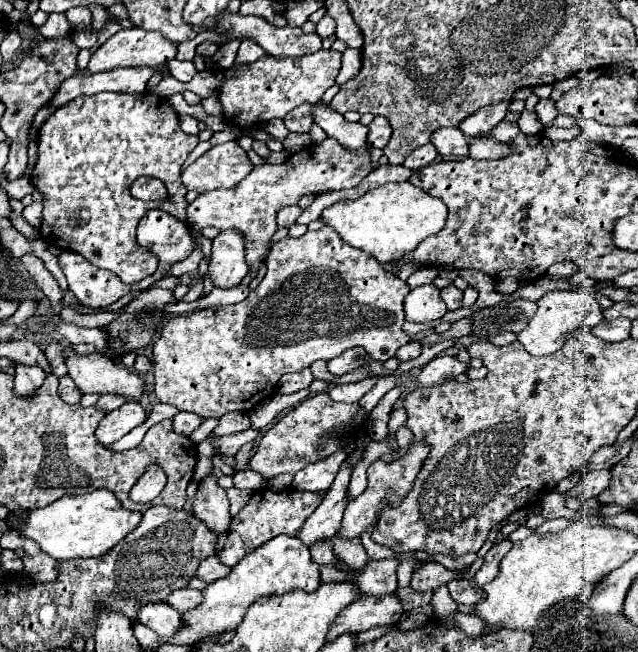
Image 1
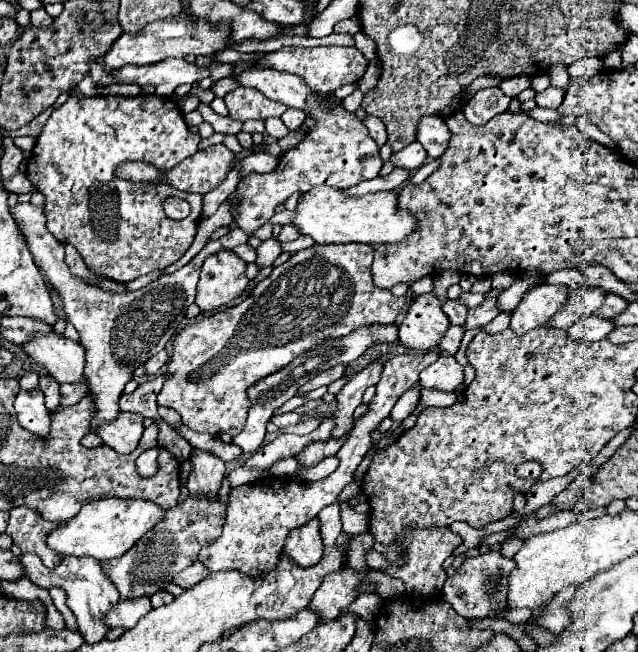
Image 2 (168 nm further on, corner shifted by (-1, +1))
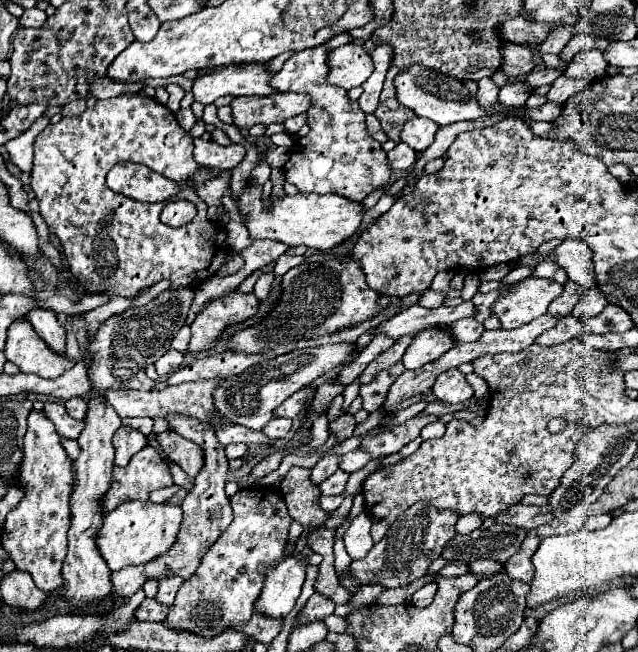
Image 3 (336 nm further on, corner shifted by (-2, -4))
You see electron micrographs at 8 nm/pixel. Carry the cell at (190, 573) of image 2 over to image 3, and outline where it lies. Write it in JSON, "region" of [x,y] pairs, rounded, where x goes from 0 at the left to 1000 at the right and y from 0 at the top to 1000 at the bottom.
{"region":[[[284,885],[252,888],[252,891],[249,891],[249,900],[246,900],[246,910],[243,910],[243,919],[246,919],[252,928],[268,928],[271,919],[274,919],[277,903],[284,900],[284,894],[287,894]]]}

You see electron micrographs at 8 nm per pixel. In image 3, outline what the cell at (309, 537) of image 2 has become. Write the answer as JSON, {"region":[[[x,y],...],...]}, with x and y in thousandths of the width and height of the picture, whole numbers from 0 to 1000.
{"region":[[[459,854],[440,860],[434,870],[418,876],[409,913],[397,928],[397,940],[425,949],[447,946],[462,931],[462,922],[472,913],[478,876],[481,867]]]}

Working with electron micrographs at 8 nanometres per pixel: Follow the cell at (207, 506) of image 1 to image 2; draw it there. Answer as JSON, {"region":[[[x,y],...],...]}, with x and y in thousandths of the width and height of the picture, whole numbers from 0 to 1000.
{"region":[[[304,690],[301,702],[301,724],[295,730],[292,748],[301,761],[320,761],[320,764],[342,764],[345,742],[351,736],[351,709],[339,702],[329,693]]]}

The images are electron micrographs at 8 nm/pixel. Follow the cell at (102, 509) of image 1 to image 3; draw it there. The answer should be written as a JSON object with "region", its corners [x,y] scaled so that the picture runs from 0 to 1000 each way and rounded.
{"region":[[[237,768],[190,771],[190,778],[165,790],[161,808],[152,824],[152,839],[174,876],[187,876],[202,867],[227,867],[259,851],[271,839],[271,833],[277,830],[284,796],[287,796],[284,775],[265,768],[252,775],[243,775]]]}

